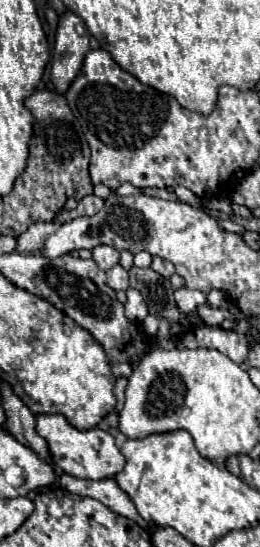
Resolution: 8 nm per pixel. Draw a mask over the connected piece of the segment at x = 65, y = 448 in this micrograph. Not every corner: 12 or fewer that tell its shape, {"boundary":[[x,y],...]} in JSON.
{"boundary":[[61,414],[37,416],[55,464],[105,480],[125,466],[113,436],[81,432]]}

